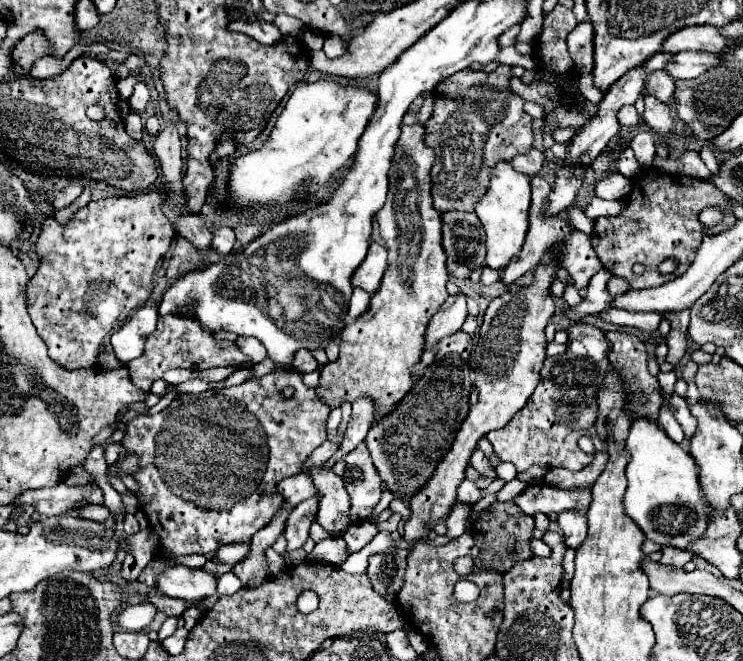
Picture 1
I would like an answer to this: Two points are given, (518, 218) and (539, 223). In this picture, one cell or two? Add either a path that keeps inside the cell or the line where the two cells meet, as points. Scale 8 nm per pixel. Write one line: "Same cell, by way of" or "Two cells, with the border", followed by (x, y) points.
Two cells, with the border (501, 271), (504, 271), (511, 265), (512, 260), (522, 251), (522, 246), (526, 241), (530, 227), (530, 206), (532, 205), (530, 177)

